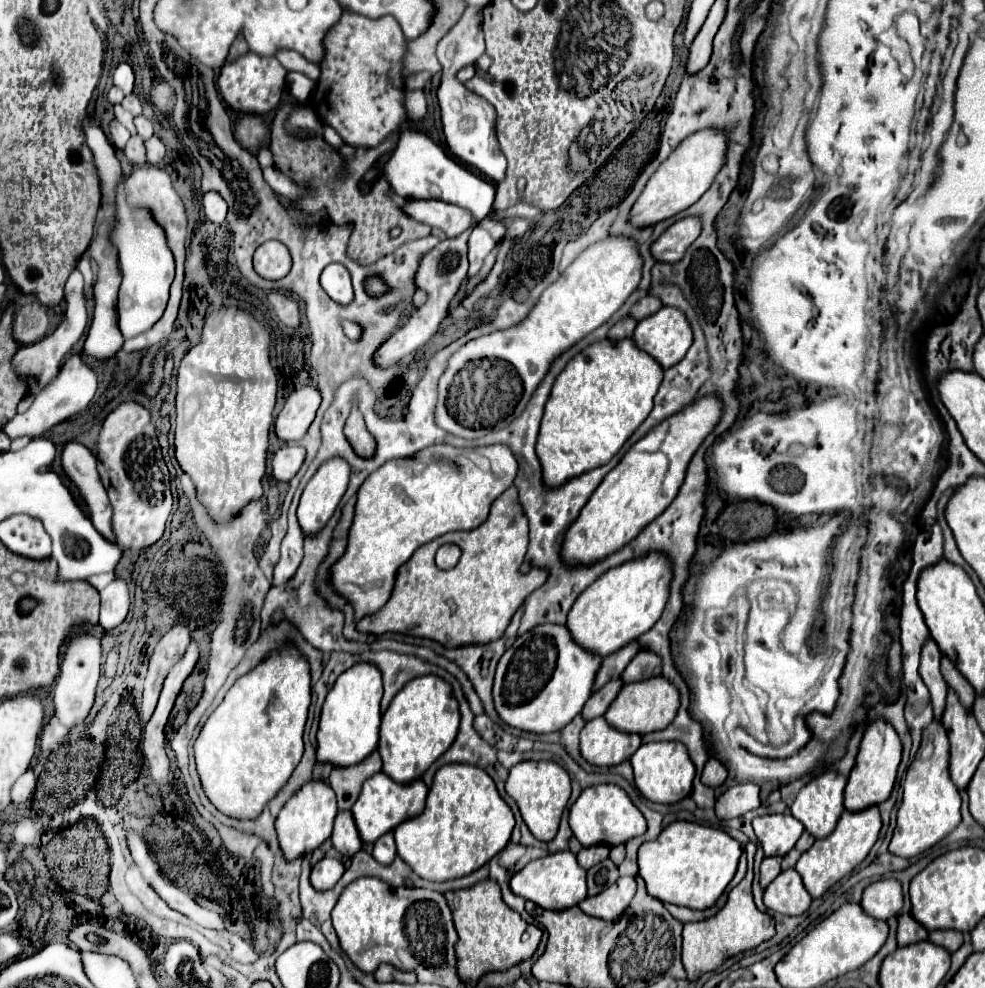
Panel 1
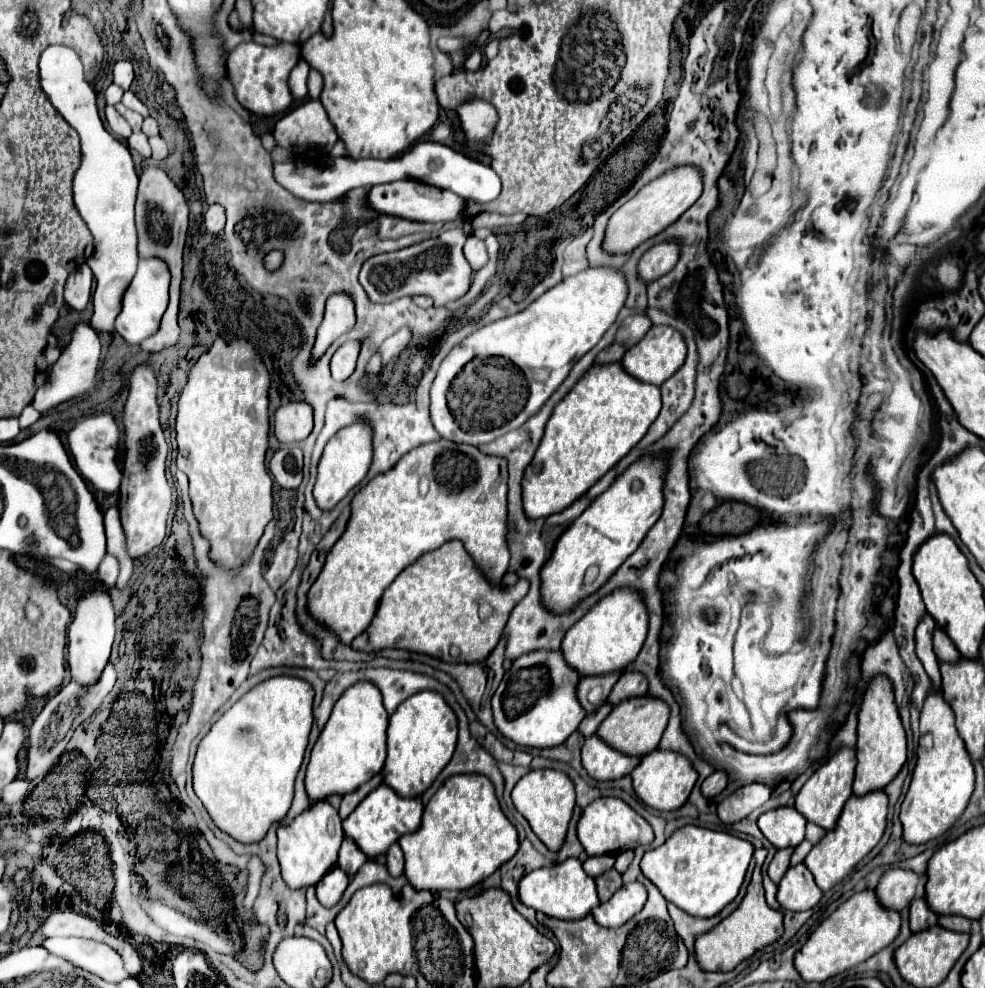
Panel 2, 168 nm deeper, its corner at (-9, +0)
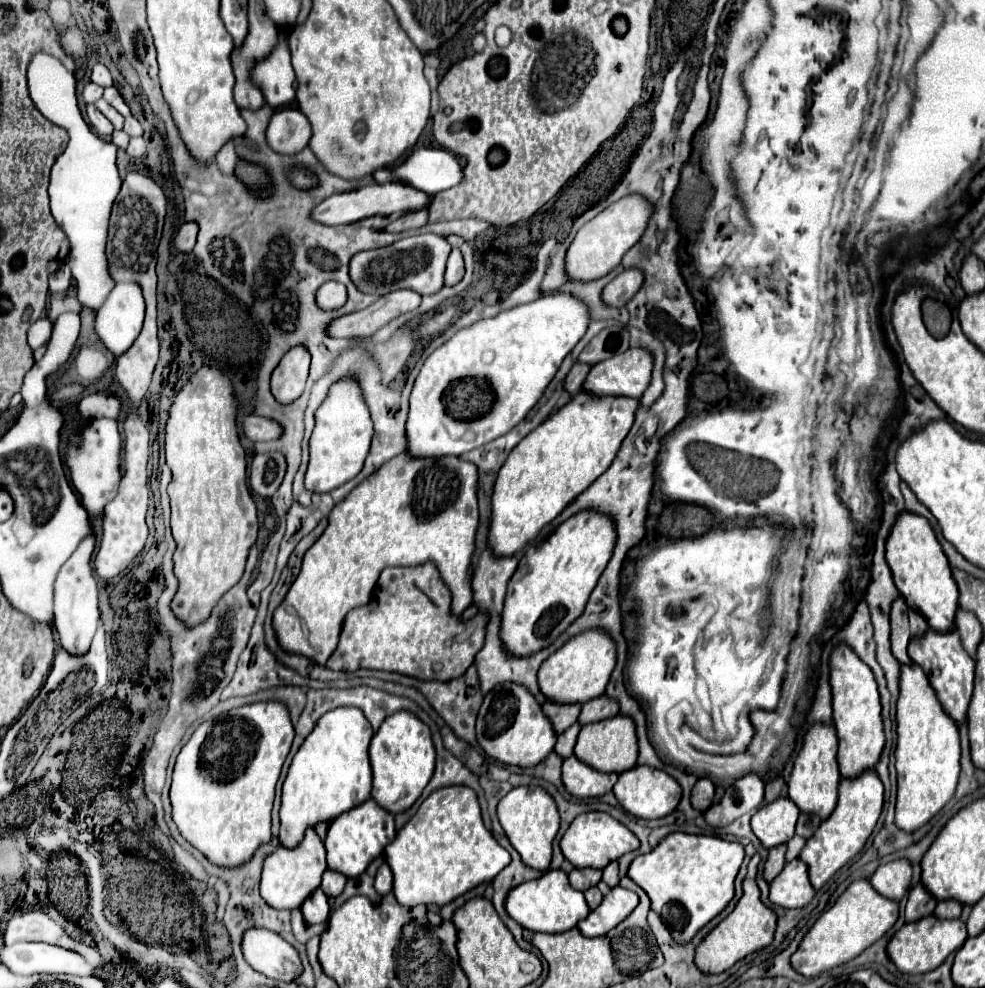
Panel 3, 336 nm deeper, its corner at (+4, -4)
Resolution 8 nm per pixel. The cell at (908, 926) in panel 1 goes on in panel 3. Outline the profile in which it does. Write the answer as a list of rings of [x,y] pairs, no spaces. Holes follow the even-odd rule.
[[[922,883],[914,885],[914,887],[910,889],[908,903],[906,903],[906,923],[918,921],[918,919],[922,919],[922,917],[926,917],[926,915],[932,915],[936,903],[938,903],[936,897],[930,895]]]

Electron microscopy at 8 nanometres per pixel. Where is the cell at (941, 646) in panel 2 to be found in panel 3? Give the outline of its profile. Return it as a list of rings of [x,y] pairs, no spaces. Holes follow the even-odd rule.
[[[914,609],[908,611],[908,617],[910,617],[910,631],[912,631],[912,635],[924,633],[924,629],[928,629],[928,623],[926,623],[926,621],[922,619],[922,615],[916,613]]]

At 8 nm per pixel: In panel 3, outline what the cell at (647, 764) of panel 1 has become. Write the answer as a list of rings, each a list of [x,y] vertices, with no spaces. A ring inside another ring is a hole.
[[[638,765],[638,767],[632,767],[624,773],[620,773],[620,777],[614,785],[614,795],[628,813],[632,813],[640,819],[662,819],[678,807],[682,789],[676,783],[676,779],[672,779],[668,773],[646,767],[646,765]]]

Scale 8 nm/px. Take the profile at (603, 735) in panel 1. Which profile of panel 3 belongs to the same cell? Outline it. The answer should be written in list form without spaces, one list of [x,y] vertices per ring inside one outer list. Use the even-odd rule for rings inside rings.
[[[574,755],[562,765],[562,783],[574,797],[602,797],[604,793],[612,791],[616,779],[616,773],[600,773],[578,761]]]

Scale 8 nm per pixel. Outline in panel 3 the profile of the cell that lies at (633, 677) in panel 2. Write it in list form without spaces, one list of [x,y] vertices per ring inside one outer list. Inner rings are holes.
[[[598,697],[596,701],[588,701],[582,705],[578,723],[588,725],[588,723],[598,723],[604,721],[606,717],[616,715],[616,703],[608,701],[608,697]]]

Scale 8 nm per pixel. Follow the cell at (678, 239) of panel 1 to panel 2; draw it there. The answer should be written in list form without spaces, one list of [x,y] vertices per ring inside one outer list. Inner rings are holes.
[[[675,239],[669,241],[661,241],[657,245],[653,245],[639,261],[639,277],[649,281],[659,279],[661,275],[669,273],[677,261],[681,257],[681,243],[677,243]]]

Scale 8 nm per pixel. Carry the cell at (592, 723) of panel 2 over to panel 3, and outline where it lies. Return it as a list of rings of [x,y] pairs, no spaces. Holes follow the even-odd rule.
[[[574,723],[568,731],[564,731],[564,733],[558,737],[554,751],[560,753],[562,759],[566,759],[568,755],[572,755],[572,749],[574,749],[574,743],[576,743],[576,737],[578,737],[578,731],[580,731],[580,725]]]

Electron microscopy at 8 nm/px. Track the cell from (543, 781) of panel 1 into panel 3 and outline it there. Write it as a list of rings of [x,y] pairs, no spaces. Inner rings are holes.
[[[516,787],[500,801],[498,819],[522,861],[536,871],[548,871],[552,861],[552,841],[560,829],[560,815],[554,799],[542,787]]]

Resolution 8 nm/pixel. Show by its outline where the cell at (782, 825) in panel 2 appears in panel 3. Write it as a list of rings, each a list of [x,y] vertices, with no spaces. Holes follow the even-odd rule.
[[[778,797],[776,801],[764,805],[758,813],[754,813],[752,831],[766,849],[788,843],[794,837],[798,815],[800,809],[790,797]]]

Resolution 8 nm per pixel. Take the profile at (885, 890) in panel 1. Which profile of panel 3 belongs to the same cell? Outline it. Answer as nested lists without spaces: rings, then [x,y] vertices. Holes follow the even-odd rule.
[[[896,859],[890,863],[882,863],[874,875],[870,877],[870,883],[876,891],[880,891],[884,897],[900,901],[912,879],[912,865],[908,859]]]

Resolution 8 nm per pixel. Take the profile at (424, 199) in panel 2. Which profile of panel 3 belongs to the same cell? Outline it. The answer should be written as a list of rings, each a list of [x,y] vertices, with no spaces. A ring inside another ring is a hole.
[[[384,183],[384,185],[368,185],[356,191],[348,191],[348,193],[334,193],[312,209],[312,219],[322,225],[344,225],[344,223],[366,219],[366,217],[374,217],[378,213],[390,215],[394,211],[420,211],[426,205],[428,205],[426,193],[412,189],[408,185],[400,185],[400,183]]]

